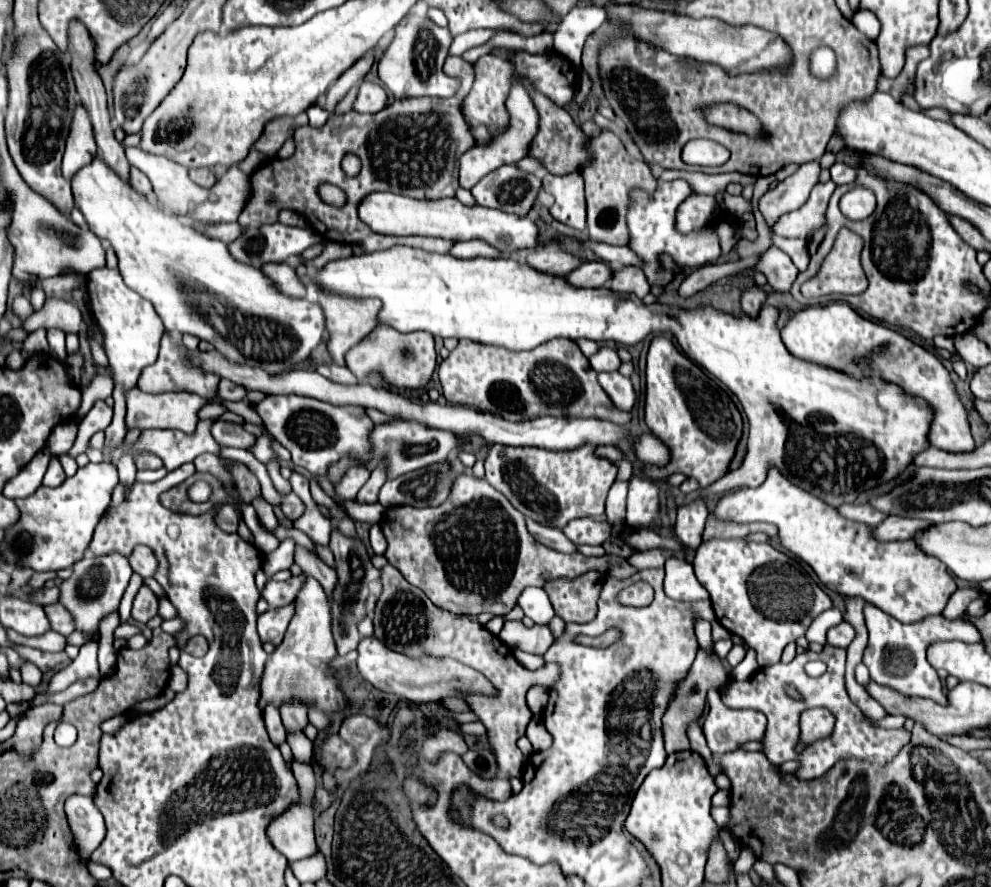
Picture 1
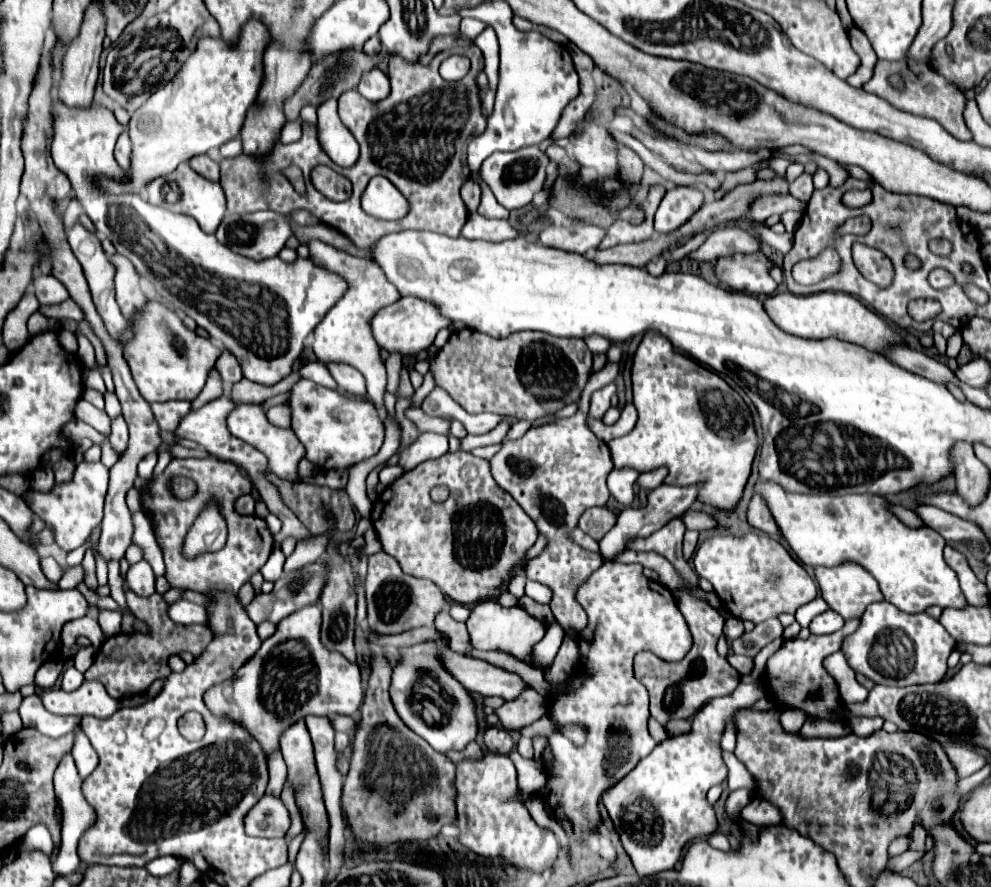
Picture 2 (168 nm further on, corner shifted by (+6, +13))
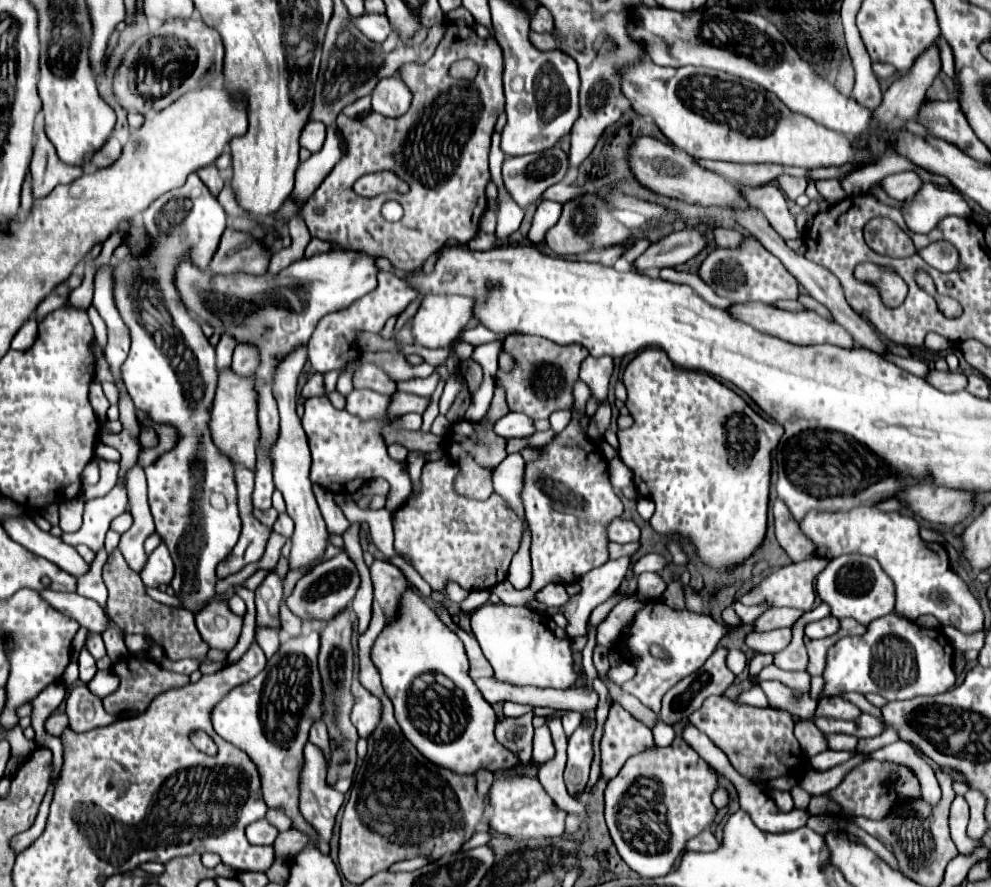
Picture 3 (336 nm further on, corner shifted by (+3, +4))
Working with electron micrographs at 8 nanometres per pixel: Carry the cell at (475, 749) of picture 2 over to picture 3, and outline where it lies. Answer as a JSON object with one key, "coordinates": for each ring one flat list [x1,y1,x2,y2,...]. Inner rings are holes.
{"coordinates":[[479,769,479,771,475,771,475,779,477,779,477,793,485,799,487,791,491,787,491,781,493,781,493,773,487,769]]}

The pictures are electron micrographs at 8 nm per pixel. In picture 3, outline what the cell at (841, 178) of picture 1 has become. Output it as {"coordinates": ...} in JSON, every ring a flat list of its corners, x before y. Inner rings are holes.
{"coordinates":[[913,171,893,173,893,175,887,175,885,179,881,179,877,183,877,187,881,187,891,199,905,201,905,199,911,199,919,191,921,179]]}

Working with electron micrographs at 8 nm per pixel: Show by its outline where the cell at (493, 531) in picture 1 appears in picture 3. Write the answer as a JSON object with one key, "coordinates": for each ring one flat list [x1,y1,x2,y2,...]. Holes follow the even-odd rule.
{"coordinates":[[451,459,427,461,421,473,421,485,417,491,411,491,409,499,393,511,393,531,395,531,395,551,431,585,433,591,445,595,449,583,457,583,465,591,491,589,497,583,505,581,509,563,519,551,527,523,509,507,509,503,499,495,491,493,487,501,477,501,455,491,455,477,459,465]]}

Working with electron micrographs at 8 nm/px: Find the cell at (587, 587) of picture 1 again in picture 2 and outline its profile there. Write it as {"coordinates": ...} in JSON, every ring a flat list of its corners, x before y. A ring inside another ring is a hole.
{"coordinates":[[606,364,600,372,588,378,584,396,580,396,578,412,574,416,562,418,542,428,530,428,520,440,504,440,502,450,490,460,492,476,498,486,510,492,514,500,524,508,524,512,536,522,538,532,548,536,548,548,544,548,542,554,526,564,526,576,528,580,536,580,552,588,554,596,550,600,550,608,554,618,566,630,566,634,572,632,572,636,578,636,580,628,588,624,586,612,576,602,574,594,578,586,604,564,604,560,598,552,590,552,578,544,572,544,568,536,572,534,572,528,578,526,578,518,586,508,606,506,610,498,606,476,614,468,606,442,598,440,586,426,586,414,590,396,610,384,616,374,618,364]]}

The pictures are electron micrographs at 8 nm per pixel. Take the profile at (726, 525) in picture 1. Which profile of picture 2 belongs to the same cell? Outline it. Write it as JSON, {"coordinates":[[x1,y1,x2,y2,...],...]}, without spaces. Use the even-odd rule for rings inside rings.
{"coordinates":[[756,494,754,500,750,502,748,522,750,522,754,528,758,528,758,530,762,530,762,532,766,532,766,534,770,534,770,536,774,536,774,538,782,538,782,532,780,532,776,520,774,520,774,516,772,516,768,504,764,504,764,498,758,496,758,494]]}

